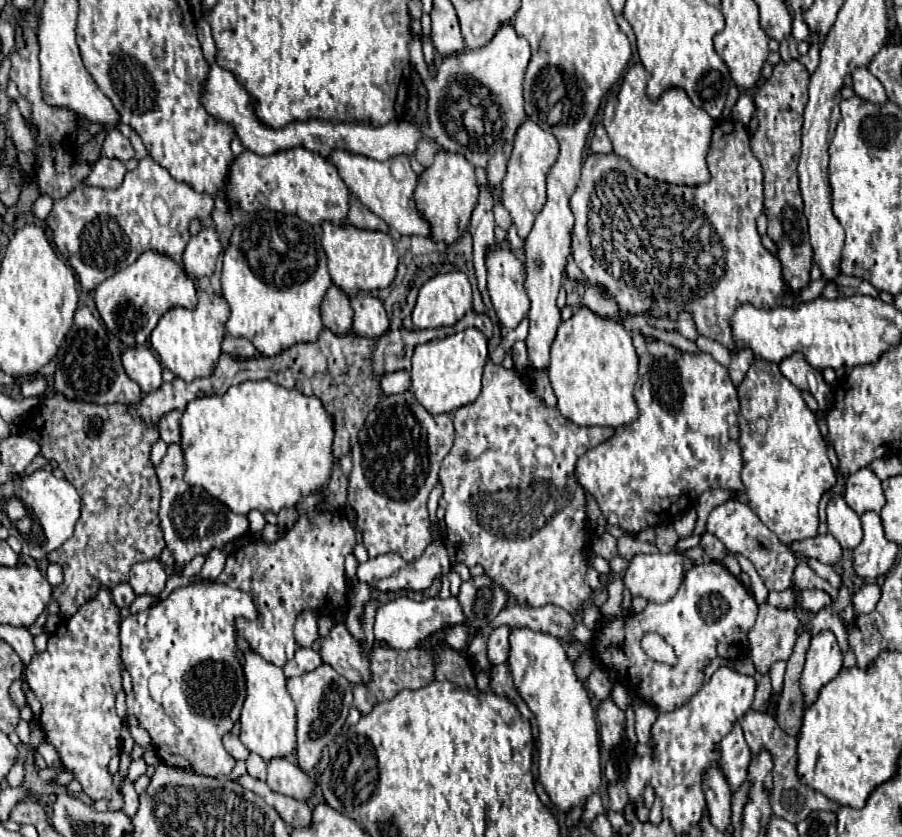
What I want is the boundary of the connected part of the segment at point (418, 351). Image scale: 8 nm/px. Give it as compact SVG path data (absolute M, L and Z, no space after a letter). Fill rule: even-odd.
M473 327L445 339L417 345L413 353L411 391L431 415L457 411L459 407L473 403L481 393L481 375L487 359L487 339Z

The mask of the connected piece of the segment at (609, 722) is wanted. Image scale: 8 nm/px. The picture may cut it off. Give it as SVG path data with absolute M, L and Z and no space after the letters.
M607 699L607 701L603 701L599 705L597 719L599 719L601 747L609 751L609 749L613 749L621 741L621 733L623 733L623 711L611 699Z

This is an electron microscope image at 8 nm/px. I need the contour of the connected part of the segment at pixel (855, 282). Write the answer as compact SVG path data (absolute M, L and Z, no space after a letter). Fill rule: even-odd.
M840 274L835 281L831 281L821 293L825 299L839 299L857 294L875 297L875 287L868 281L844 274Z

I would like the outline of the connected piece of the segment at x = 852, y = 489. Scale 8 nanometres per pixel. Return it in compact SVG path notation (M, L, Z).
M867 467L857 473L851 473L845 479L843 499L857 515L863 515L865 511L879 513L885 505L881 479Z

